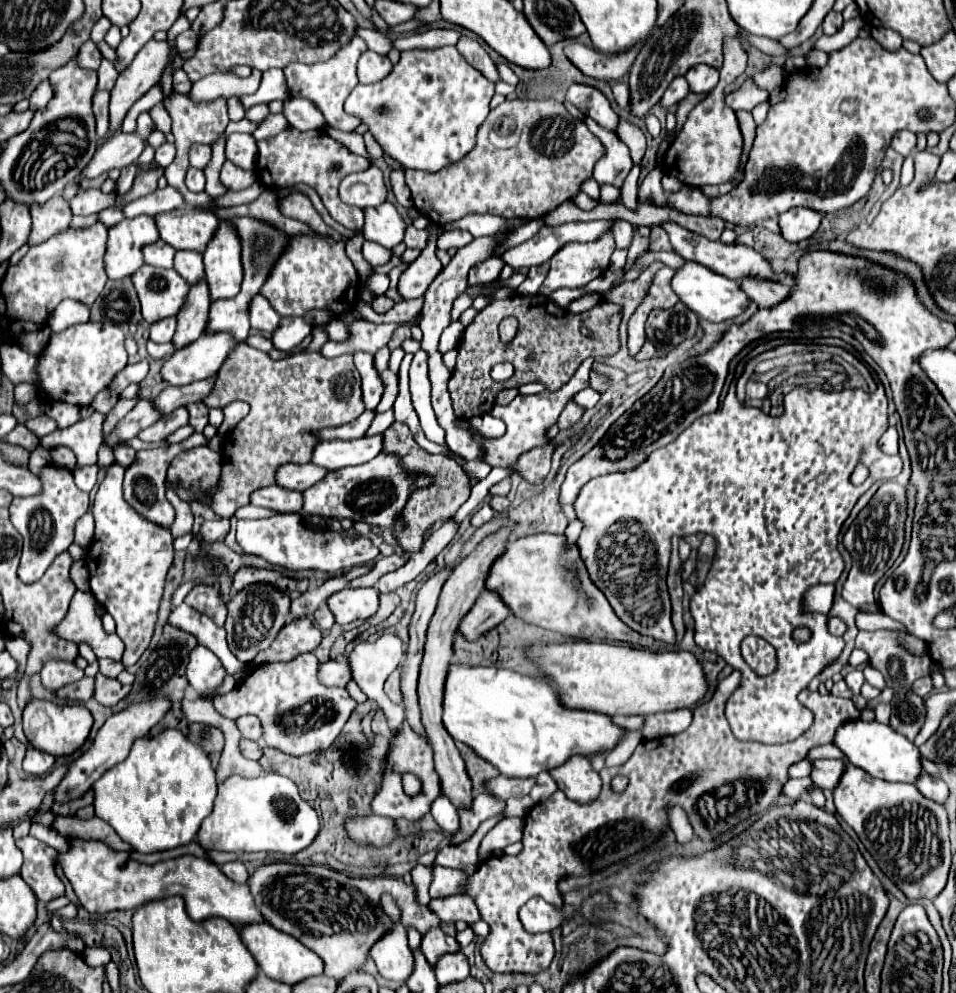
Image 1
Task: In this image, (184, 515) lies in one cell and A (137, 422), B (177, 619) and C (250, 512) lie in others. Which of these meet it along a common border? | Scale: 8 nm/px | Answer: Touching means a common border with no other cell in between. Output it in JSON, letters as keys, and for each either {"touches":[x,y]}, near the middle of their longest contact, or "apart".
{"A":"apart","B":"apart","C":"apart"}

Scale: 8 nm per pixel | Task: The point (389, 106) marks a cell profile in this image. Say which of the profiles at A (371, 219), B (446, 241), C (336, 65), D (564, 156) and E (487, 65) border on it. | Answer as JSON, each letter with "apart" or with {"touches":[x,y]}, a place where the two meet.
{"A":"apart","B":"apart","C":{"touches":[349,112]},"D":{"touches":[449,164]},"E":{"touches":[473,66]}}

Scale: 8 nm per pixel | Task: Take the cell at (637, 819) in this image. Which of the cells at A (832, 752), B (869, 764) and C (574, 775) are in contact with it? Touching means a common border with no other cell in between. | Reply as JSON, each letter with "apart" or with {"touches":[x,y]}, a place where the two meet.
{"A":{"touches":[815,746]},"B":{"touches":[840,725]},"C":{"touches":[584,801]}}

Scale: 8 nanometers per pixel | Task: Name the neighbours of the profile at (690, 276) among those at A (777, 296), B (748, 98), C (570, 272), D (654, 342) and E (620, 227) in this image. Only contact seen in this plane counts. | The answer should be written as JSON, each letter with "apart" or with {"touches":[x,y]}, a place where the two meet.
{"A":{"touches":[744,291]},"B":"apart","C":"apart","D":{"touches":[691,309]},"E":"apart"}

